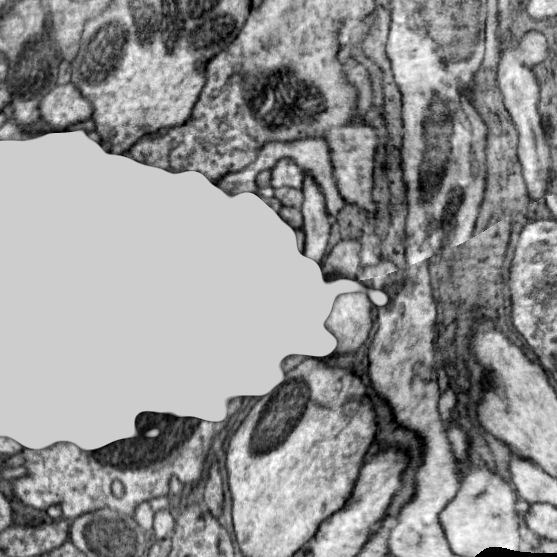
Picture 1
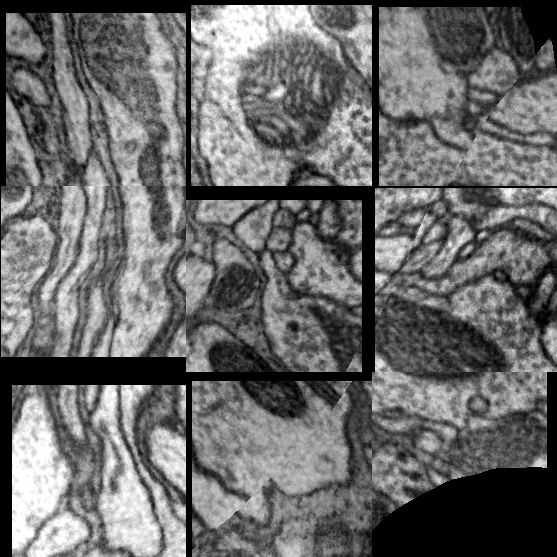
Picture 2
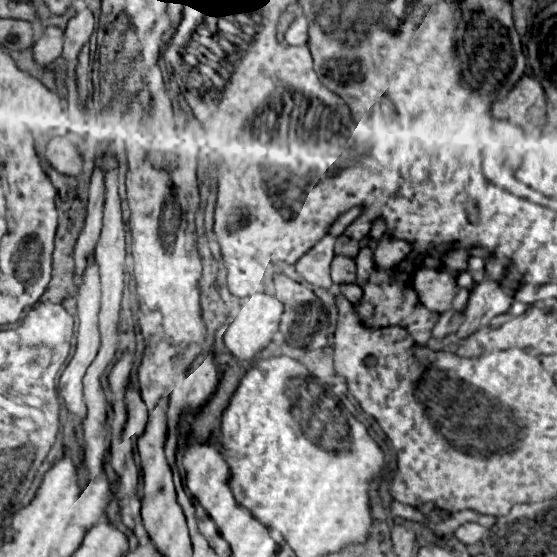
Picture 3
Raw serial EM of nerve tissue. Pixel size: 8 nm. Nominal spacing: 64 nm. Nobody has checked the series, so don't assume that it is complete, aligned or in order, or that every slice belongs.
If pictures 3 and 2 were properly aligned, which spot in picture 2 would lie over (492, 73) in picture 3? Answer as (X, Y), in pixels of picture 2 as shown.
(459, 45)

